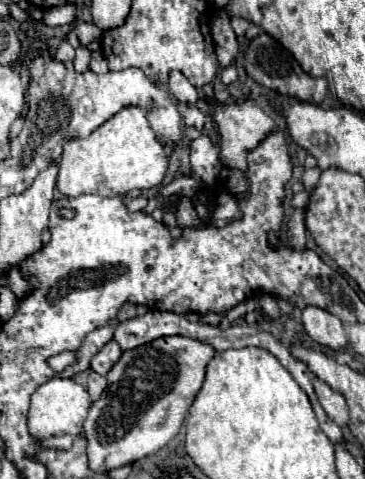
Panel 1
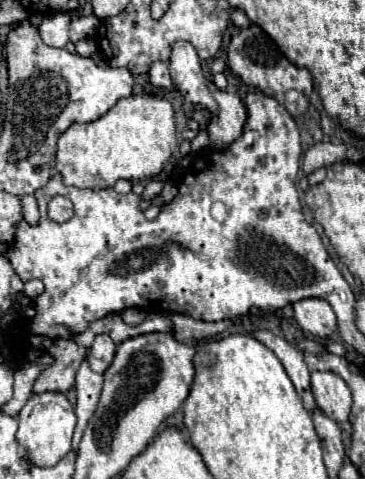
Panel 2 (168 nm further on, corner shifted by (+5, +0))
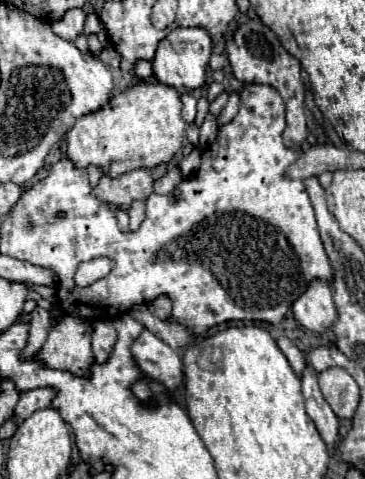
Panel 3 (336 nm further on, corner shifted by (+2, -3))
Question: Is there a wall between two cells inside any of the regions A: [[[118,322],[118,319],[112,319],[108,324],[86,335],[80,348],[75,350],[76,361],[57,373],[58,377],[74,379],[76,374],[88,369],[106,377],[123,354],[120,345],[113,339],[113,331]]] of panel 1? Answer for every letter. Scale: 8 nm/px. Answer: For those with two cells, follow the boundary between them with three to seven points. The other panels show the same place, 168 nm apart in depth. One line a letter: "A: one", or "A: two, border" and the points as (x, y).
A: two, border (112, 339), (91, 358), (90, 368)

